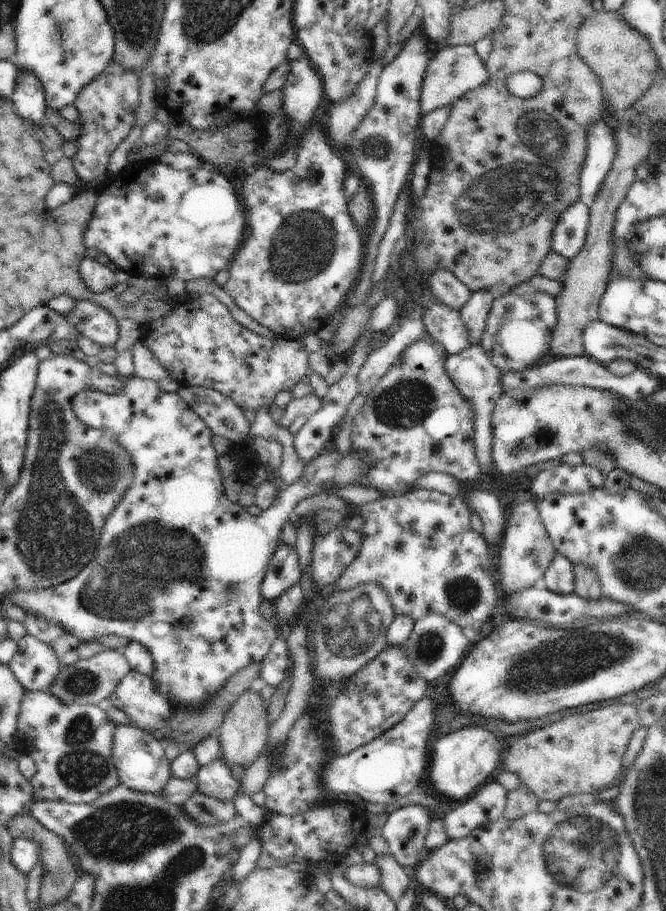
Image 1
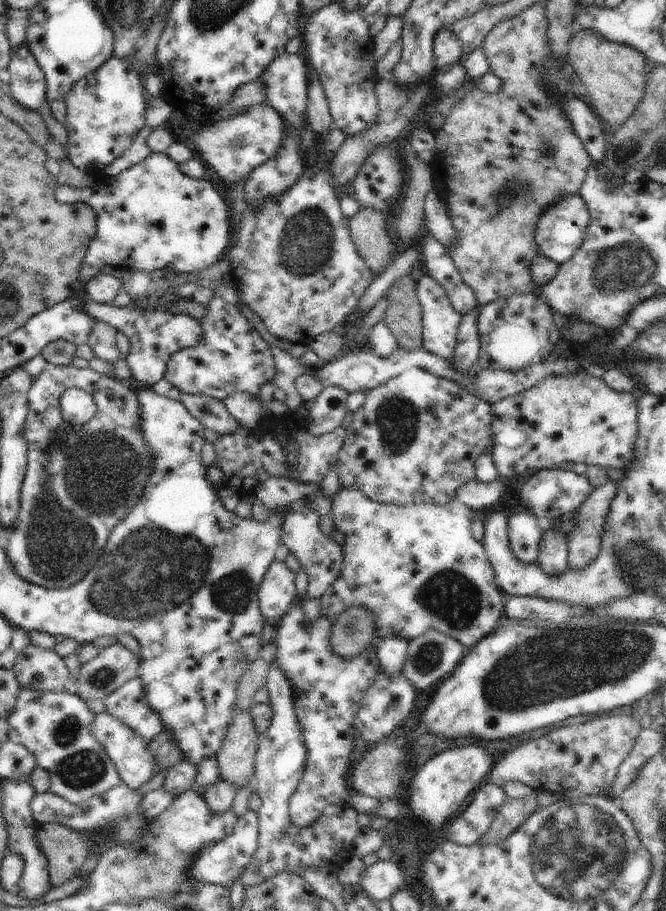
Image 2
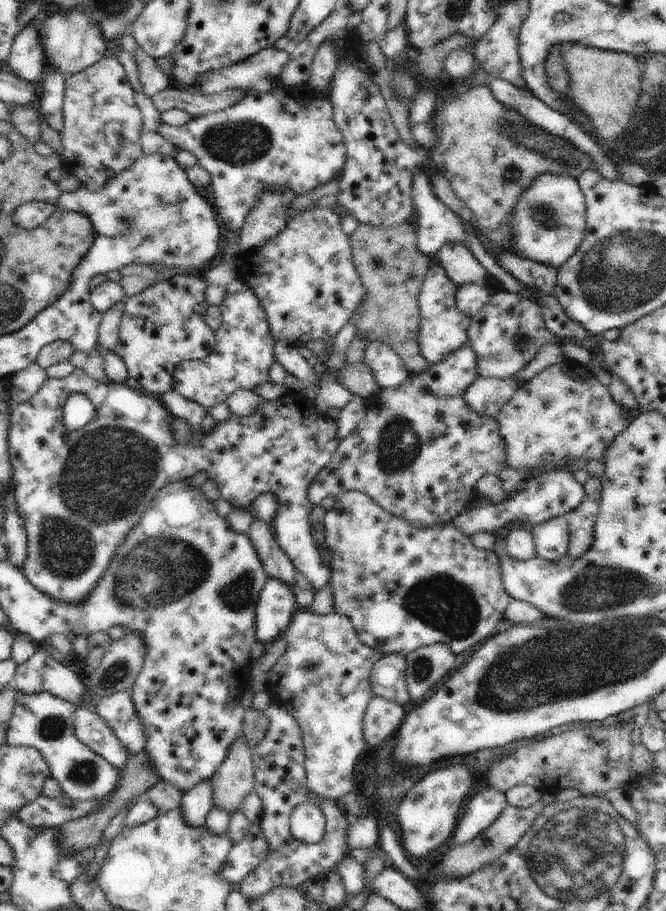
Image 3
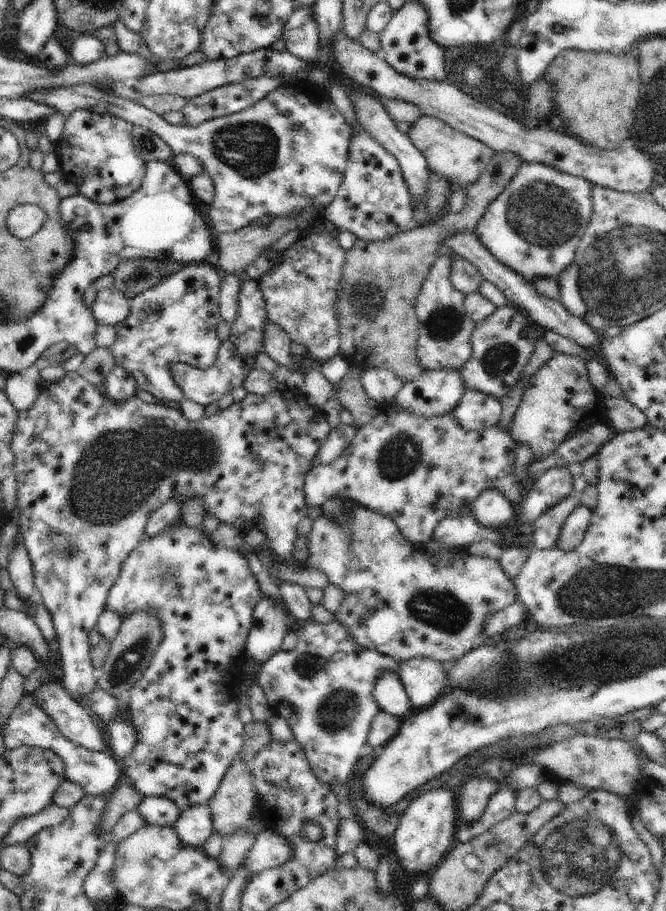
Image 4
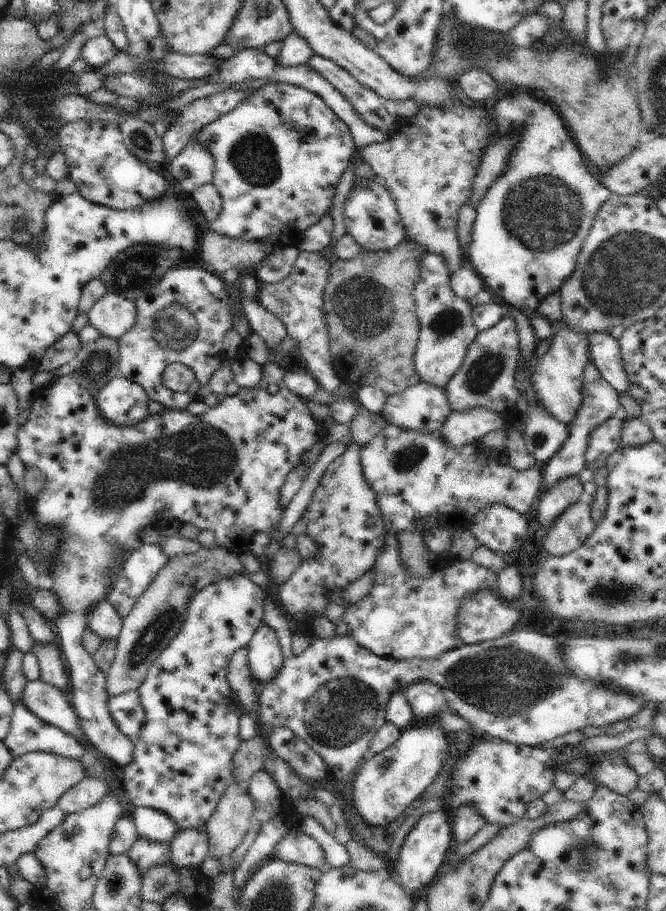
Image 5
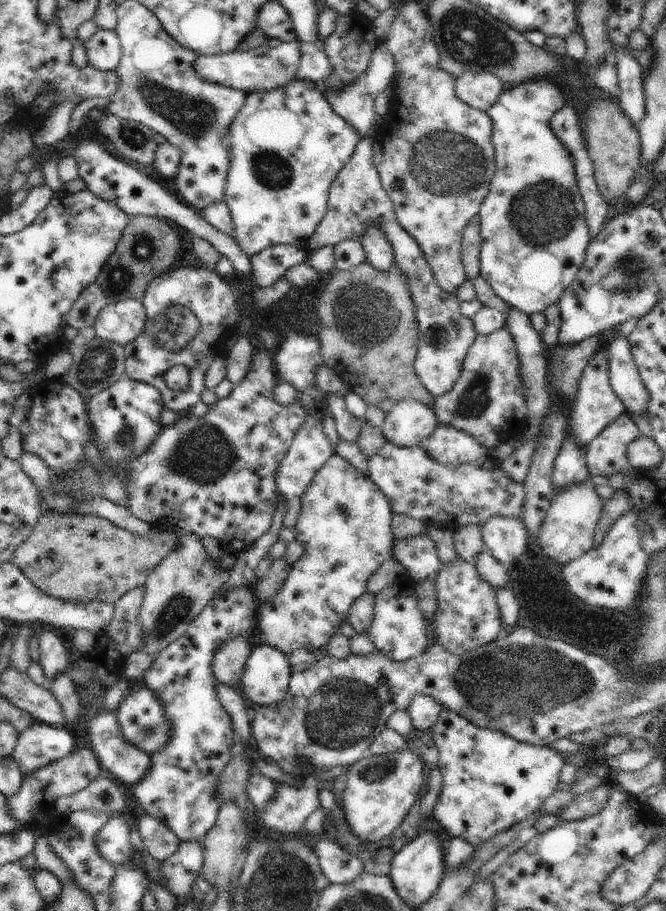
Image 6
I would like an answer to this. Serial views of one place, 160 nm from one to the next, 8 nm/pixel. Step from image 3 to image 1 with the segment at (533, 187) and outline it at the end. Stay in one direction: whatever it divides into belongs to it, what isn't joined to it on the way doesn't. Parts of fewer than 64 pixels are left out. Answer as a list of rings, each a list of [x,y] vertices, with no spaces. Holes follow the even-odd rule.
[[[578,200],[556,221],[551,236],[551,251],[569,261],[574,260],[586,242],[589,226],[589,207]]]

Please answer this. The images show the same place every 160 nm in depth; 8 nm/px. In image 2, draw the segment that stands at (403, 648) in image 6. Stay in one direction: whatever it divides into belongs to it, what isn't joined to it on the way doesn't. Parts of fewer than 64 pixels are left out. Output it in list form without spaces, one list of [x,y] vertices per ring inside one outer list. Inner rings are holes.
[[[341,487],[331,500],[330,515],[333,518],[336,530],[340,530],[345,536],[343,544],[344,560],[342,561],[343,565],[340,576],[330,584],[326,592],[319,598],[321,600],[321,616],[328,618],[338,617],[344,610],[354,605],[367,608],[374,614],[375,618],[375,634],[378,636],[374,644],[376,647],[390,635],[400,636],[410,642],[413,638],[419,637],[433,629],[434,631],[440,631],[446,636],[455,638],[465,646],[466,650],[470,650],[481,638],[488,636],[494,630],[494,626],[500,620],[502,612],[505,611],[505,604],[510,600],[511,596],[508,593],[504,593],[500,585],[497,584],[495,570],[490,560],[487,559],[484,545],[474,540],[471,533],[474,511],[464,505],[464,503],[458,499],[454,499],[445,505],[424,503],[412,506],[398,506],[392,503],[379,503],[370,500],[361,490]]]

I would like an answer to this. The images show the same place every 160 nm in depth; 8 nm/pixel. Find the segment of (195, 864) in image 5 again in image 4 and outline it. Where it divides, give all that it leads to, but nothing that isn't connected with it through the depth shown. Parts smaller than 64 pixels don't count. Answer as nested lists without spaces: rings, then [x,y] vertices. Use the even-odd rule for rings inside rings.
[[[194,804],[180,812],[173,825],[182,846],[203,846],[213,832],[211,811],[206,804]]]

